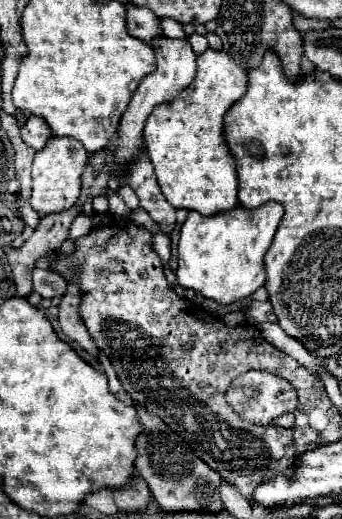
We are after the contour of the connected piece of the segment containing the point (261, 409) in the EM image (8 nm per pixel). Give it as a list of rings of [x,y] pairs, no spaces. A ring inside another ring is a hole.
[[[248,371],[244,375],[238,375],[228,391],[226,391],[226,399],[228,405],[242,415],[240,419],[246,419],[248,423],[262,423],[268,425],[272,419],[284,415],[284,413],[294,413],[296,409],[296,389],[292,387],[292,383],[288,383],[286,379],[266,373],[266,371]]]

